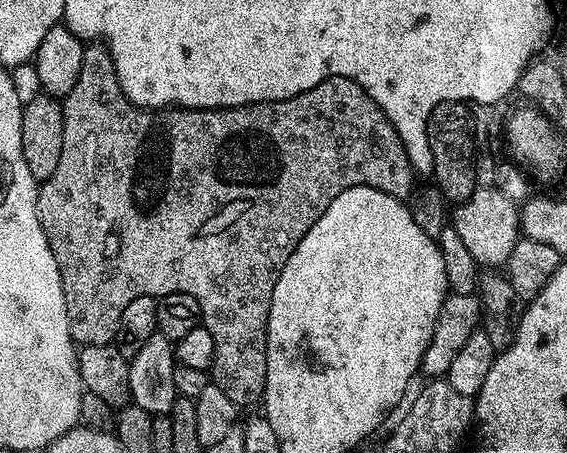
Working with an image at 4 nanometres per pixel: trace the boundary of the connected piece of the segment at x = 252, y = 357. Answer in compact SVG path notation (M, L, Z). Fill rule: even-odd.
M89 44L83 52L83 68L79 68L79 80L75 88L71 88L71 92L65 95L61 107L63 153L59 155L55 172L51 172L49 179L40 183L37 191L37 215L59 268L67 304L69 331L74 343L78 347L112 343L123 310L131 300L138 299L139 296L155 299L165 298L168 294L195 296L199 303L201 324L207 328L207 332L211 332L211 340L215 340L215 356L211 367L212 385L223 388L224 394L238 408L253 406L256 402L258 405L265 397L267 324L271 312L271 296L275 292L279 272L283 272L283 264L291 260L291 252L295 252L299 240L307 236L311 224L315 224L315 220L319 220L319 216L327 212L327 204L331 204L331 200L335 200L339 192L347 192L347 188L370 186L379 192L387 192L387 196L405 200L412 194L415 185L411 160L403 148L403 140L399 140L399 132L395 132L391 120L387 120L379 104L375 104L375 100L371 100L371 96L367 96L367 92L363 92L363 88L359 88L355 80L343 76L324 78L319 84L315 84L315 88L307 88L307 92L299 92L295 96L274 102L252 102L246 106L228 106L225 110L146 110L134 104L123 92L109 50L100 44Z

